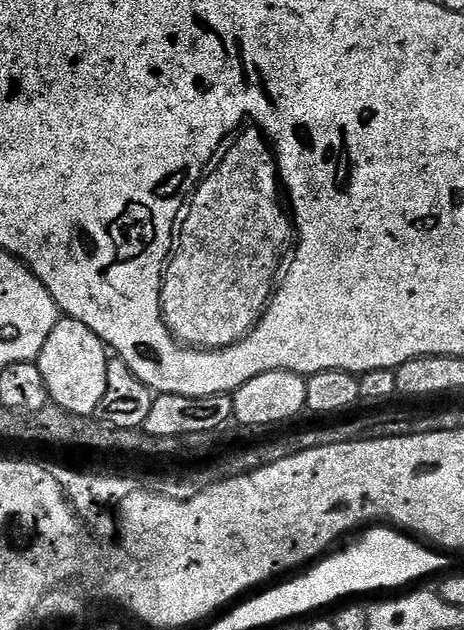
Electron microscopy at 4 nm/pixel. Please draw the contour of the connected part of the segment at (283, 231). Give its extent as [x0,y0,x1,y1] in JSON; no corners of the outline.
[160,126,294,350]

